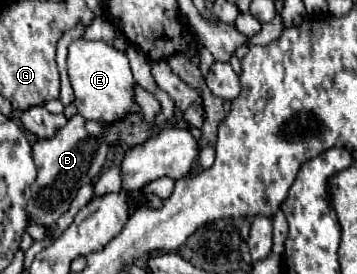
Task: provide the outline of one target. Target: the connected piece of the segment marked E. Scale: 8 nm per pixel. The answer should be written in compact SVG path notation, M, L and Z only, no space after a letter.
M76 39L68 47L68 79L74 89L74 105L84 119L94 119L100 123L112 123L126 117L130 111L138 111L134 103L134 77L124 51L114 49L106 41Z

